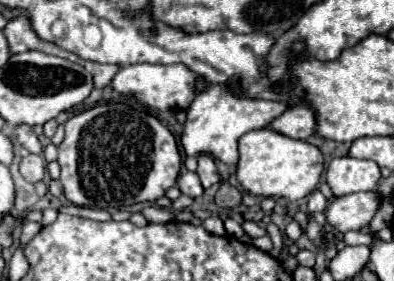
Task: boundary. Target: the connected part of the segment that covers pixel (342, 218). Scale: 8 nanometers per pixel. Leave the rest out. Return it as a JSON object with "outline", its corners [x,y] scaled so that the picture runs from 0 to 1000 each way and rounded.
{"outline":[[[886,687],[845,708],[845,722],[825,744],[825,779],[845,815],[881,829],[891,815],[921,815],[947,779],[957,744],[957,687]]]}

